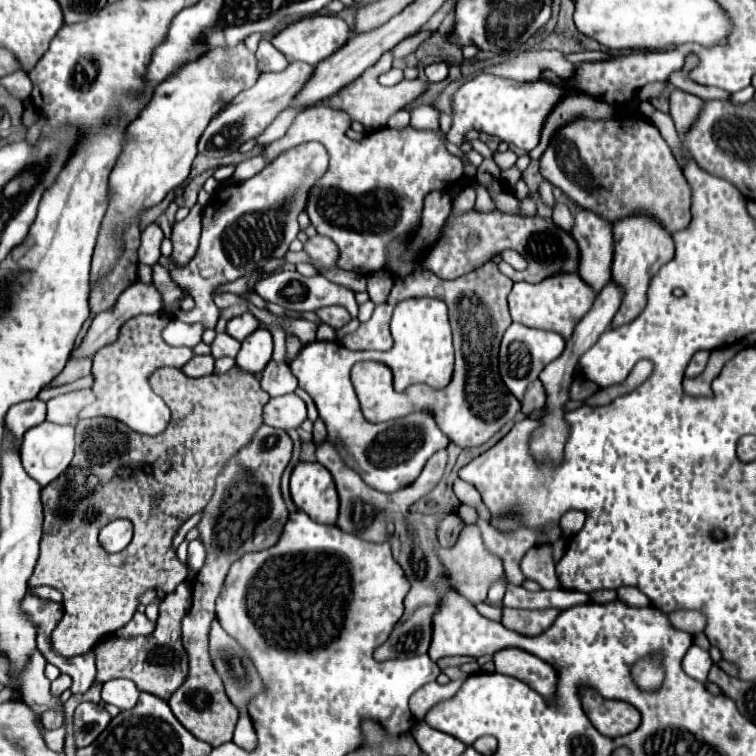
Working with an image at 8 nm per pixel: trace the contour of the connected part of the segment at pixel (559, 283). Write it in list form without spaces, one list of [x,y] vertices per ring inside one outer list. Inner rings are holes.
[[[560,273],[556,277],[548,277],[546,281],[540,281],[536,285],[532,283],[514,283],[508,305],[510,305],[510,317],[516,323],[522,323],[526,327],[538,327],[538,329],[550,329],[568,341],[572,337],[572,331],[576,323],[590,311],[592,303],[596,299],[596,293],[578,273]]]

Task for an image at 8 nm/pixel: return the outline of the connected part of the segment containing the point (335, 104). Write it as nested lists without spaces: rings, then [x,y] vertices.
[[[372,65],[356,81],[352,81],[348,87],[338,91],[336,95],[324,99],[320,105],[348,113],[352,121],[360,121],[366,129],[380,129],[380,127],[386,127],[386,121],[392,113],[396,113],[398,109],[410,105],[426,89],[426,83],[420,81],[420,79],[412,79],[412,81],[404,79],[394,87],[382,87],[376,79],[378,79],[378,75],[374,73],[374,65]]]

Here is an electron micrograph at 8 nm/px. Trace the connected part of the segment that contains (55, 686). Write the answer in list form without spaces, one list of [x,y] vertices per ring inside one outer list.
[[[60,675],[56,681],[52,681],[52,695],[54,697],[58,697],[58,695],[62,695],[66,689],[70,689],[70,685],[72,685],[72,681],[70,681],[70,677],[68,675]]]

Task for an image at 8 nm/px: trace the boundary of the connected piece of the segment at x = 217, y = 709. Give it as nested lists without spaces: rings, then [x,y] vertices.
[[[262,425],[256,431],[252,443],[238,451],[218,475],[214,497],[204,507],[204,517],[198,523],[200,539],[206,545],[208,557],[202,571],[192,581],[192,609],[182,619],[182,639],[190,657],[190,675],[186,683],[170,697],[168,705],[176,719],[194,737],[210,743],[212,747],[232,741],[232,731],[238,721],[238,709],[228,699],[224,683],[216,673],[208,651],[208,633],[212,621],[216,619],[214,601],[222,591],[230,565],[236,559],[240,559],[244,553],[262,551],[264,547],[272,547],[278,543],[278,537],[282,535],[282,529],[288,521],[288,509],[280,491],[280,477],[290,463],[290,457],[292,439],[288,437],[288,433]]]

